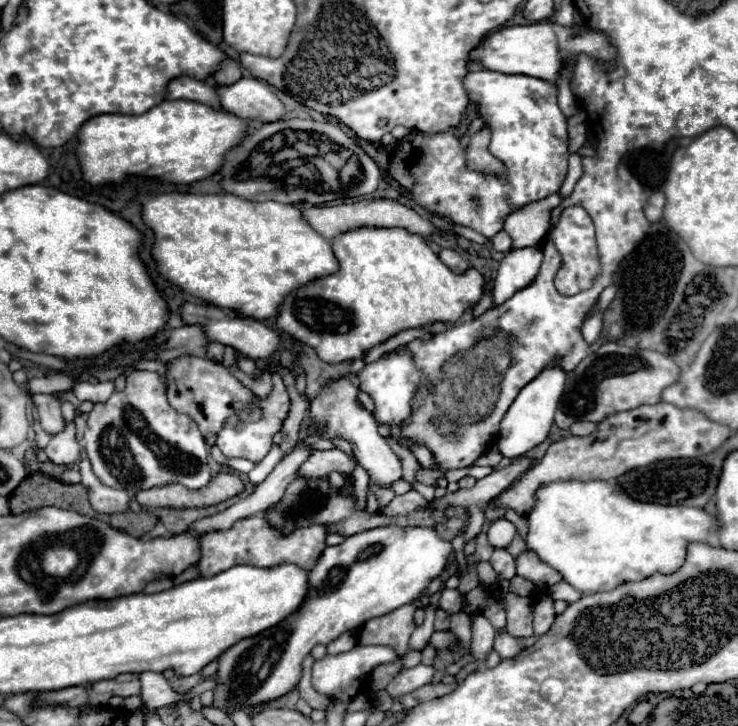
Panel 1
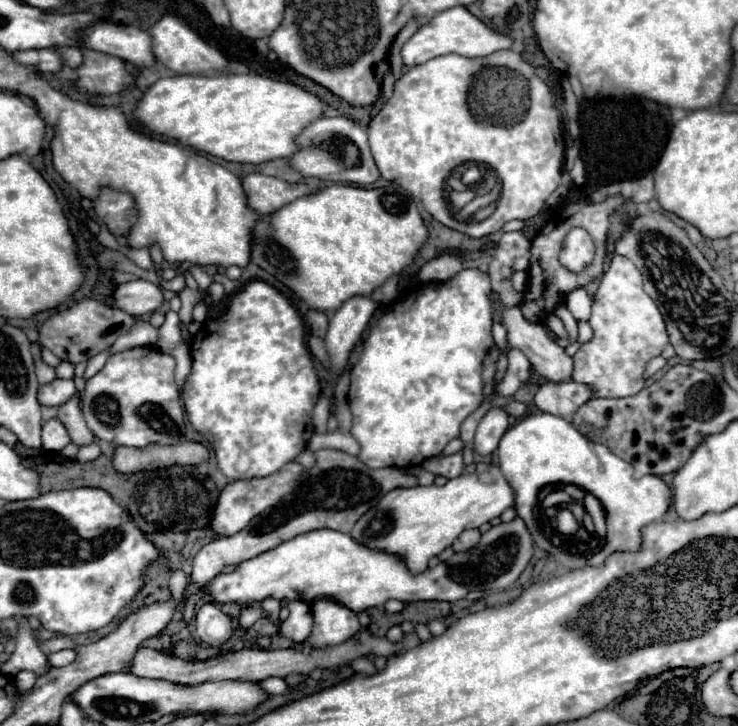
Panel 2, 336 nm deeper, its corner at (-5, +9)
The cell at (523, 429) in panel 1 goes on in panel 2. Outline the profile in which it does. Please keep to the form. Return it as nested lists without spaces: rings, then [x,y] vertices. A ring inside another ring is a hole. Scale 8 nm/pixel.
[[[491,408],[479,422],[475,432],[475,450],[481,456],[489,456],[497,450],[501,434],[509,428],[509,416],[501,408]]]

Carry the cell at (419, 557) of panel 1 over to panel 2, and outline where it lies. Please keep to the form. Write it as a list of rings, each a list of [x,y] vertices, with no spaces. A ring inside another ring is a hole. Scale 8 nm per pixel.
[[[479,462],[475,472],[465,472],[457,478],[447,480],[443,486],[413,486],[413,488],[395,488],[387,492],[377,506],[363,514],[351,536],[365,546],[377,550],[389,550],[391,554],[401,554],[409,562],[409,570],[419,574],[427,570],[431,556],[441,554],[453,540],[467,528],[479,528],[489,520],[497,518],[513,506],[513,488],[503,478],[497,466]]]

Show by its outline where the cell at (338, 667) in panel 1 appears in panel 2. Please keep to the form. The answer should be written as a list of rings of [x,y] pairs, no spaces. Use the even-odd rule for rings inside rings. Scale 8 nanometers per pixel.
[[[319,598],[311,606],[313,610],[313,632],[307,638],[311,646],[333,646],[349,640],[361,630],[361,624],[353,610]]]

